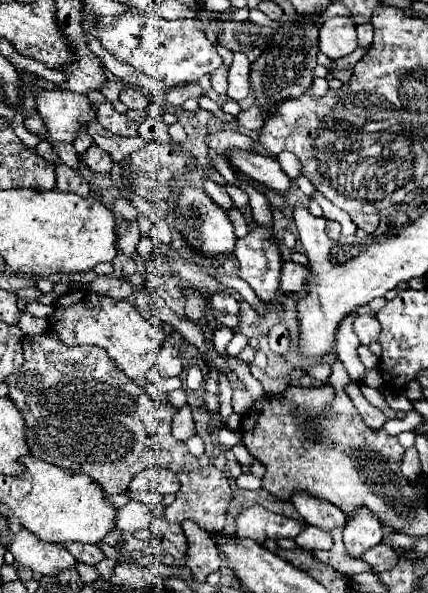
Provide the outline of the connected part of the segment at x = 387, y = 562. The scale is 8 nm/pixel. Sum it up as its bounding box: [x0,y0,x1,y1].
[361,542,399,574]

